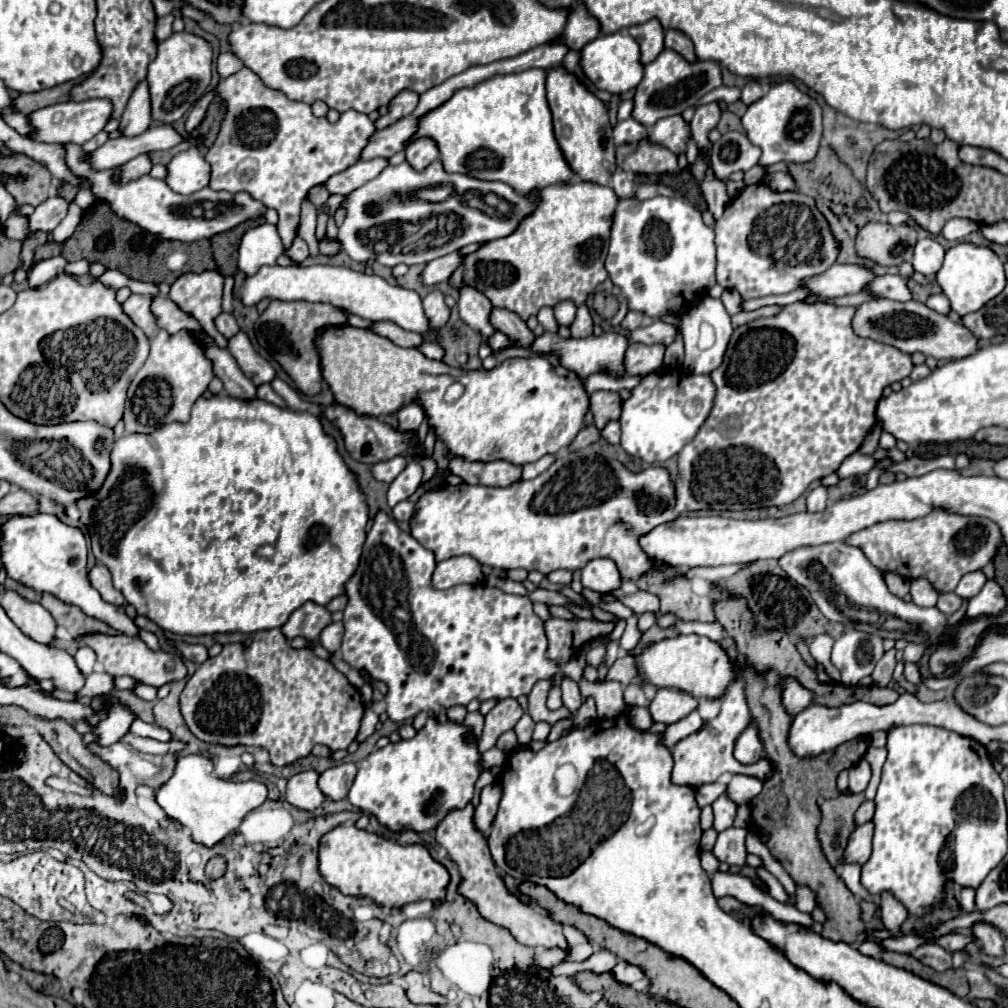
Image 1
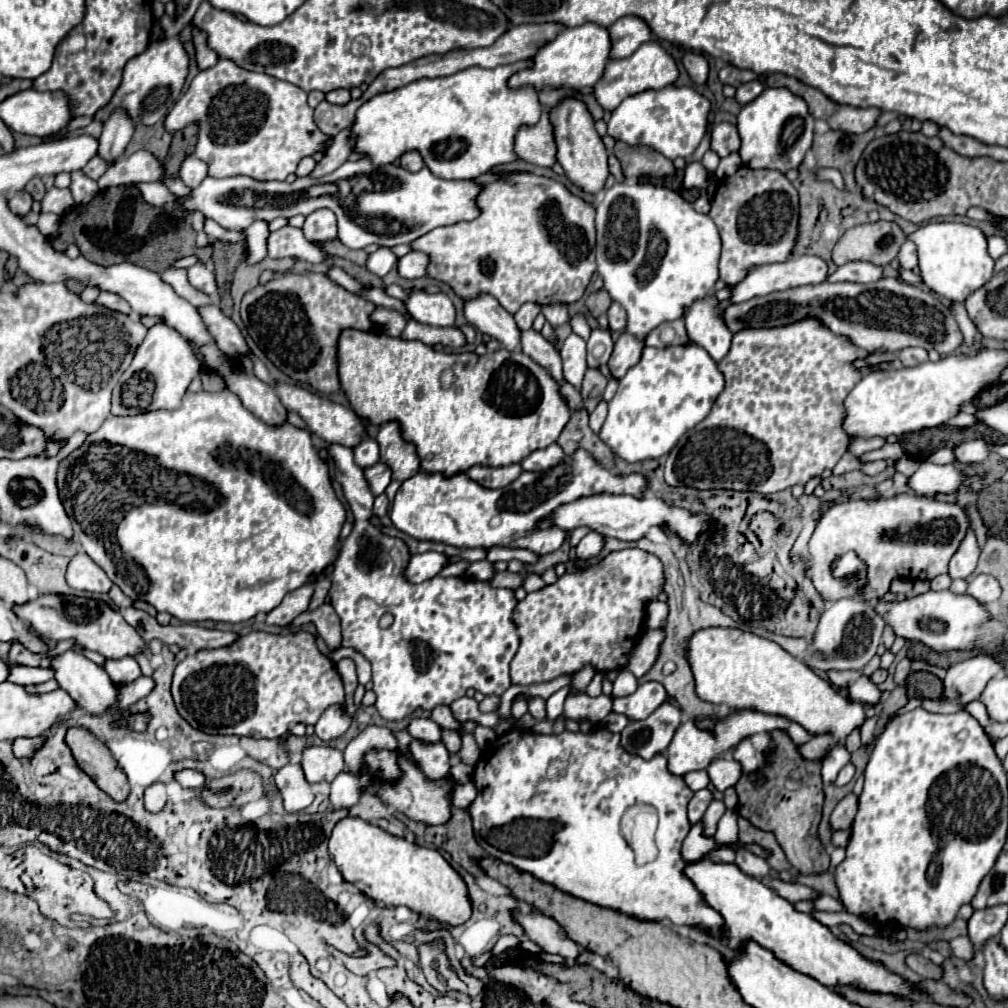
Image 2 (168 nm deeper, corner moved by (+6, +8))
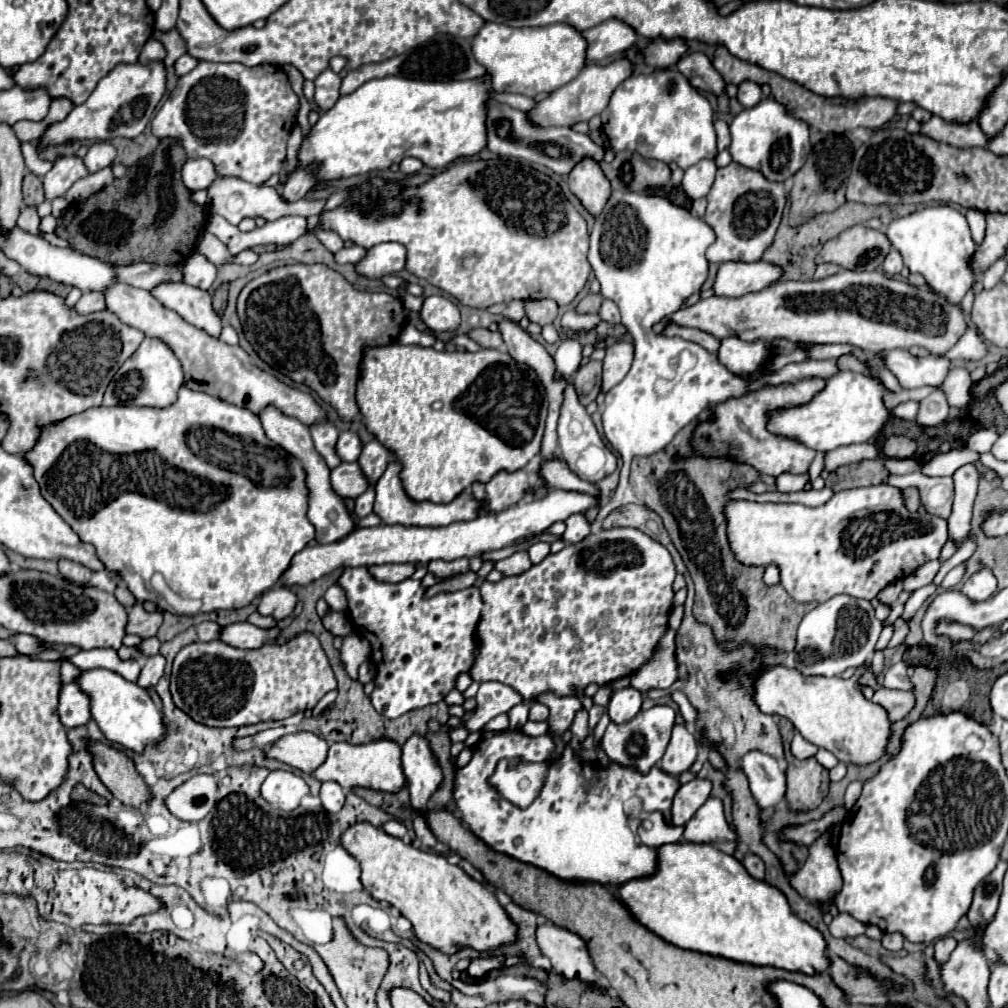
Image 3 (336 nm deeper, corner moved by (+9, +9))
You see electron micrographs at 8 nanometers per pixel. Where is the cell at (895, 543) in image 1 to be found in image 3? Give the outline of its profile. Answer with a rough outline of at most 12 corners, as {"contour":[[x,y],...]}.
{"contour":[[891,485],[821,507],[731,499],[735,561],[797,603],[869,601],[947,521]]}

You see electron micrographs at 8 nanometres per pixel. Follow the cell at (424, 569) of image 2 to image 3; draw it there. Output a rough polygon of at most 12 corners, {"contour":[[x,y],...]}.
{"contour":[[371,565],[377,581],[399,583],[415,571],[415,565]]}

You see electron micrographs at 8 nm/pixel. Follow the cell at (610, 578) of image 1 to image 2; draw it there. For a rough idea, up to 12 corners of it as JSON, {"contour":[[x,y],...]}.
{"contour":[[586,534],[576,546],[580,560],[598,558],[606,540],[602,534]]}

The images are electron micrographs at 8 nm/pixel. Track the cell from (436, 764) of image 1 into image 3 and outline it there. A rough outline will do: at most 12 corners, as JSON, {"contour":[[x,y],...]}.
{"contour":[[335,781],[321,783],[323,807],[331,813],[343,807],[345,793]]}

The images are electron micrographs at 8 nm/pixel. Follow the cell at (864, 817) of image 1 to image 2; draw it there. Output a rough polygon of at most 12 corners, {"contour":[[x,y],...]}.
{"contour":[[848,794],[830,816],[832,830],[850,828],[858,796]]}

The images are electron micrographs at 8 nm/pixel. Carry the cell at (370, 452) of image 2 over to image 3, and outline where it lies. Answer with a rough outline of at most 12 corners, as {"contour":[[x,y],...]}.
{"contour":[[339,433],[335,453],[341,461],[357,461],[359,437]]}

